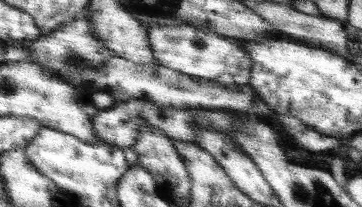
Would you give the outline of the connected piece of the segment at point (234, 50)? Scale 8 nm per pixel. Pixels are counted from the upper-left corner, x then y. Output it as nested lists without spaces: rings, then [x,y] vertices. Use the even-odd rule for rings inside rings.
[[[186,23],[152,25],[147,30],[152,56],[158,60],[159,65],[222,86],[244,86],[249,83],[252,60],[246,48],[243,48],[236,39]]]

